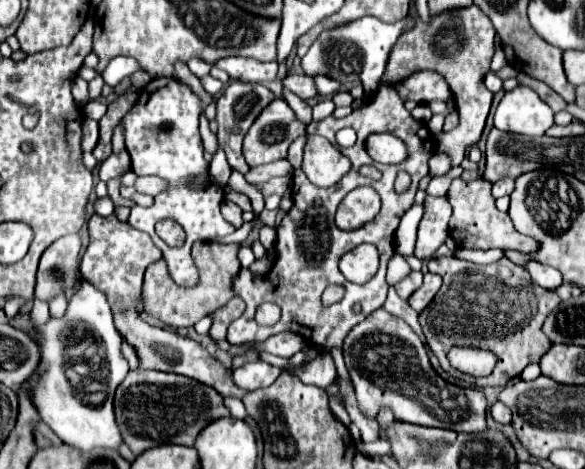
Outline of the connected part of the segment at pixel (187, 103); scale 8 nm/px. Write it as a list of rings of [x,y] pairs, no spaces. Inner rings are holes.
[[[156,78],[152,80],[140,94],[140,100],[134,108],[124,116],[124,136],[126,136],[126,150],[132,158],[132,172],[136,176],[160,176],[168,182],[168,190],[162,190],[154,200],[152,208],[134,206],[130,212],[128,222],[148,232],[154,244],[162,250],[162,256],[168,264],[170,274],[180,274],[180,260],[190,260],[190,246],[194,240],[206,240],[208,236],[230,234],[236,228],[224,220],[220,212],[220,204],[224,200],[224,186],[216,180],[208,180],[204,186],[196,184],[196,178],[208,172],[208,162],[204,160],[202,140],[198,132],[198,116],[200,116],[200,100],[194,92],[174,80],[174,78]],[[162,218],[176,220],[184,232],[186,240],[182,246],[168,246],[156,232],[154,224]]]

